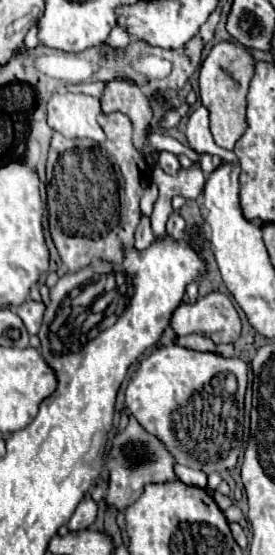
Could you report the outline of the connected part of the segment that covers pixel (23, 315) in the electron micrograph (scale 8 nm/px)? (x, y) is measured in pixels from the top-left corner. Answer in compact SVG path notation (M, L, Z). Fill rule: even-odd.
M28 299L18 307L16 313L22 319L24 327L28 329L28 333L36 335L40 329L40 323L42 323L42 315L44 315L44 303L36 303L36 301Z

